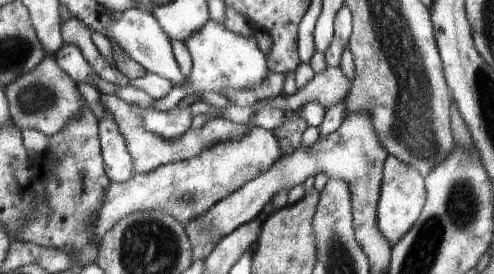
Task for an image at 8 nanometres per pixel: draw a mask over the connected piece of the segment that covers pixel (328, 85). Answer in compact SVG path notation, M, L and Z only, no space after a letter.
M327 66L325 70L315 73L315 76L295 94L279 95L263 102L272 107L292 112L301 105L315 102L328 109L345 99L350 90L349 80L339 66Z

